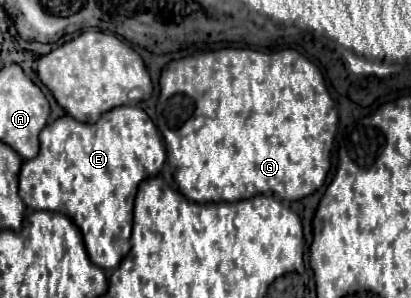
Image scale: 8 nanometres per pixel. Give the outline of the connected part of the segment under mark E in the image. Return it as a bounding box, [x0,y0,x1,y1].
[20,106,166,270]

